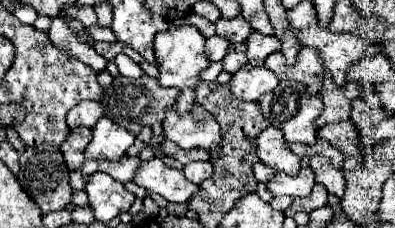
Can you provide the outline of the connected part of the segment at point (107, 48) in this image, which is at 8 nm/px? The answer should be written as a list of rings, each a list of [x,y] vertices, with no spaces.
[[[94,43],[94,49],[98,55],[102,55],[106,61],[114,61],[114,57],[118,53],[126,53],[130,59],[134,59],[136,63],[142,63],[144,59],[140,57],[140,53],[136,53],[132,47],[124,45],[124,43]]]

